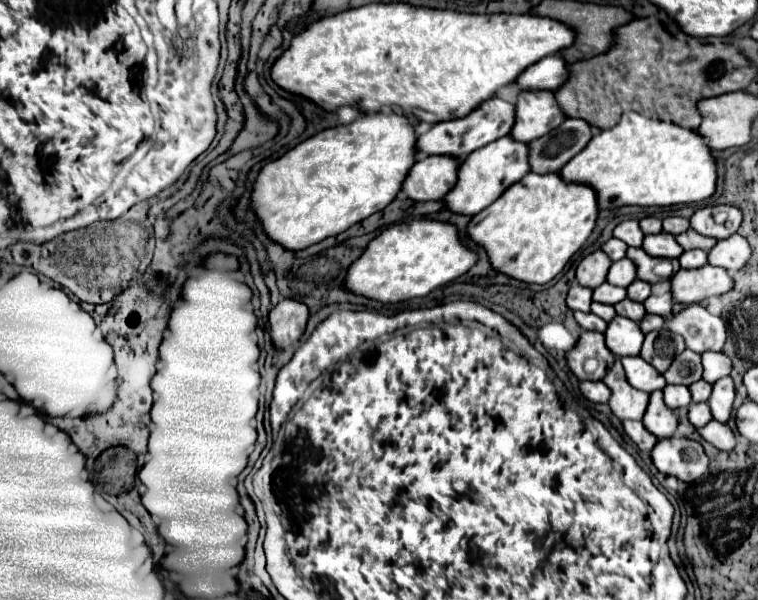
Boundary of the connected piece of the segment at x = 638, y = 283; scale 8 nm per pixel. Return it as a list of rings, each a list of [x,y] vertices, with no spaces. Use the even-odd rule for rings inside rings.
[[[635,279],[629,287],[627,287],[627,297],[631,301],[645,301],[647,297],[651,295],[651,285],[641,281],[641,279]]]

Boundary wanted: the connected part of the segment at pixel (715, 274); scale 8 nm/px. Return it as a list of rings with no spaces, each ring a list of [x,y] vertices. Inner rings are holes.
[[[705,265],[699,269],[679,269],[675,277],[671,277],[673,285],[673,299],[677,303],[689,305],[709,299],[713,295],[723,295],[733,289],[733,279],[725,269]]]

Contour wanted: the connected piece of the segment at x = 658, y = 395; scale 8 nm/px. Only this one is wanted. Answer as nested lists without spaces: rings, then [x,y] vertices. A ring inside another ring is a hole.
[[[653,391],[651,399],[649,399],[649,407],[647,413],[643,417],[643,423],[647,425],[647,429],[657,435],[659,439],[665,437],[673,437],[673,433],[679,427],[679,417],[675,415],[673,409],[669,409],[663,401],[663,391]]]

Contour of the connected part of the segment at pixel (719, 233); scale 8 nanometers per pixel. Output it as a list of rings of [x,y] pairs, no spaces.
[[[715,205],[697,209],[691,217],[691,227],[707,237],[727,239],[737,233],[741,225],[741,211],[731,205]]]

